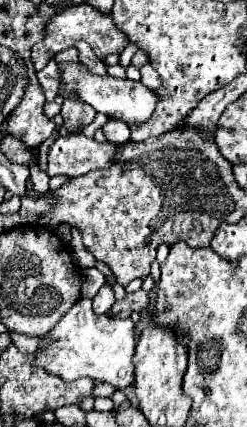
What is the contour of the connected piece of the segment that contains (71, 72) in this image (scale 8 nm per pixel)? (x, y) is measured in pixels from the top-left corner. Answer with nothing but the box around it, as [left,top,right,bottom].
[58,64,158,124]

